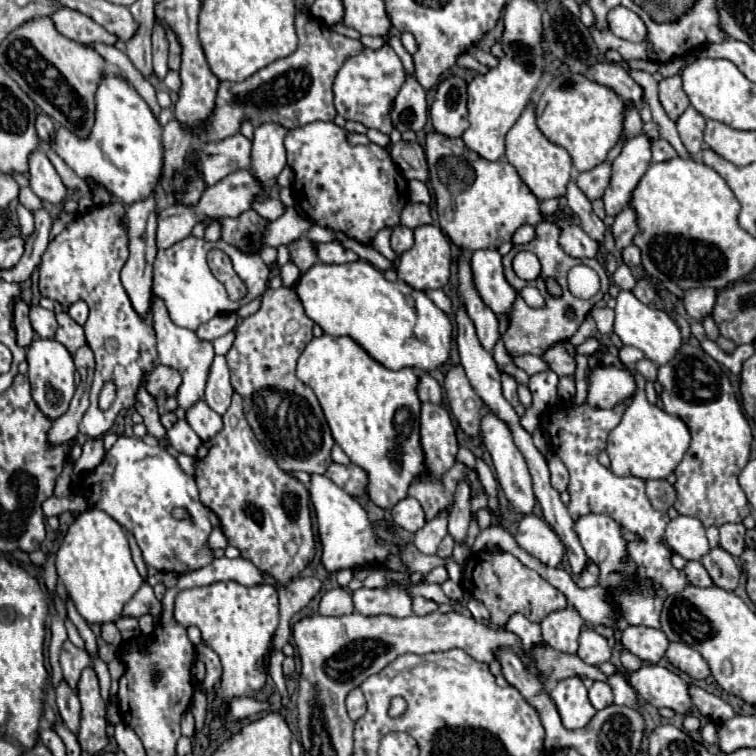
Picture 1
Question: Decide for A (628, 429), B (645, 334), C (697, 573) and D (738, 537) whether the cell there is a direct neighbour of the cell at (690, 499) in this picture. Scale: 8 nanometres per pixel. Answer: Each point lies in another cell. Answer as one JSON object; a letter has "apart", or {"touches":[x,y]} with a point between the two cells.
{"A":{"touches":[688,431]},"B":{"touches":[672,356]},"C":"apart","D":{"touches":[729,523]}}

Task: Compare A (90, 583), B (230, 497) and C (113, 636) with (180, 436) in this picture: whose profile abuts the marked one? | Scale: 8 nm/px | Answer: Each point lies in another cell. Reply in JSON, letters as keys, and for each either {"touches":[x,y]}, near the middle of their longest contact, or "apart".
{"A":"apart","B":{"touches":[198,448]},"C":"apart"}

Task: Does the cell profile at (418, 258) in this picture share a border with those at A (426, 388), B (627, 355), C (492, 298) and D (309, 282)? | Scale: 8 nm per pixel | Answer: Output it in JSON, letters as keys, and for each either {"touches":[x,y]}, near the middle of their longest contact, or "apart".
{"A":"apart","B":"apart","C":"apart","D":{"touches":[411,285]}}

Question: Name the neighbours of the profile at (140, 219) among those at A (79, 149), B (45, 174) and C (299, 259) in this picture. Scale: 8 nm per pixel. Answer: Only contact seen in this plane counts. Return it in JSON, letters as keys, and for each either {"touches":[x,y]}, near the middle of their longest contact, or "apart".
{"A":{"touches":[140,201]},"B":"apart","C":"apart"}

